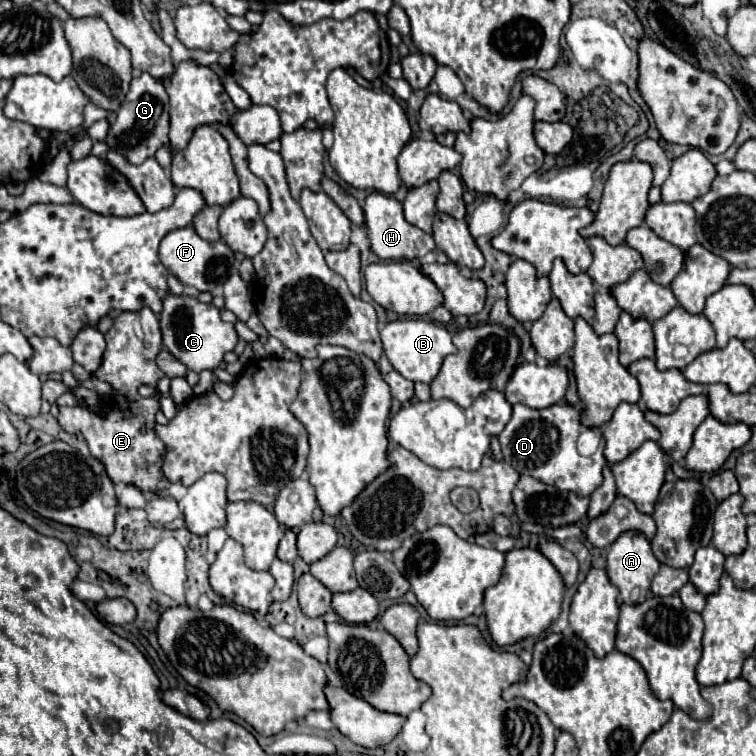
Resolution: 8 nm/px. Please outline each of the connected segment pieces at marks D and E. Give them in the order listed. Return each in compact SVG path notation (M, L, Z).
M516 403L512 419L500 433L502 455L508 465L518 473L536 477L548 485L554 485L562 491L574 491L580 495L592 495L596 487L602 485L602 467L606 465L604 445L592 457L578 455L578 433L584 431L582 411L576 411L570 403L556 403L546 409L532 409L528 405Z
M144 307L140 311L120 313L116 323L112 325L112 329L106 333L106 351L102 355L100 367L92 373L96 379L108 383L116 395L112 399L106 397L106 401L102 403L100 411L94 411L88 405L76 405L76 407L60 407L60 413L58 413L60 427L66 433L80 435L86 441L86 445L90 447L90 453L104 465L104 469L106 469L106 473L108 473L108 477L112 479L114 485L126 483L126 485L138 487L142 493L150 491L154 495L164 495L166 493L164 489L158 487L166 479L164 473L162 473L166 445L162 443L162 439L154 431L154 425L156 425L154 415L160 411L160 401L158 401L158 397L142 397L138 393L138 389L140 389L140 385L156 387L158 381L164 377L164 373L156 365L156 357L162 351L162 347L164 345L162 345L162 331L160 331L158 317L148 307Z

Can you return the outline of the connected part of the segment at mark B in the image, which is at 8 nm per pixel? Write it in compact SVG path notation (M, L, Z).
M398 319L398 321L390 321L384 325L384 329L380 331L380 339L384 343L384 353L388 357L388 361L392 363L392 367L408 381L422 381L422 383L430 383L440 367L446 355L456 353L456 347L452 343L452 335L446 331L444 325L434 323L434 321L426 321L426 319Z

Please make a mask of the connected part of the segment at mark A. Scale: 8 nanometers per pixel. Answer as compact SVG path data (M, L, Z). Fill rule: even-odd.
M624 531L612 545L606 557L606 571L610 581L620 589L620 603L635 605L640 601L645 601L646 593L650 589L650 581L652 577L658 573L660 569L660 561L654 557L652 549L650 549L650 541L640 533L640 531ZM639 588L638 601L636 598L635 589Z

